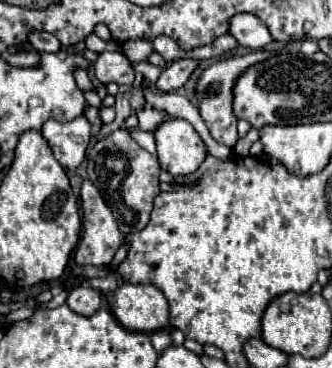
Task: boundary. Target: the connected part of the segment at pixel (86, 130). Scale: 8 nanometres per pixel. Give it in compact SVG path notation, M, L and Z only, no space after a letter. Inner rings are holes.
M77 117L65 123L47 121L41 129L41 135L61 167L75 171L85 159L85 151L91 139L91 125L85 117Z

